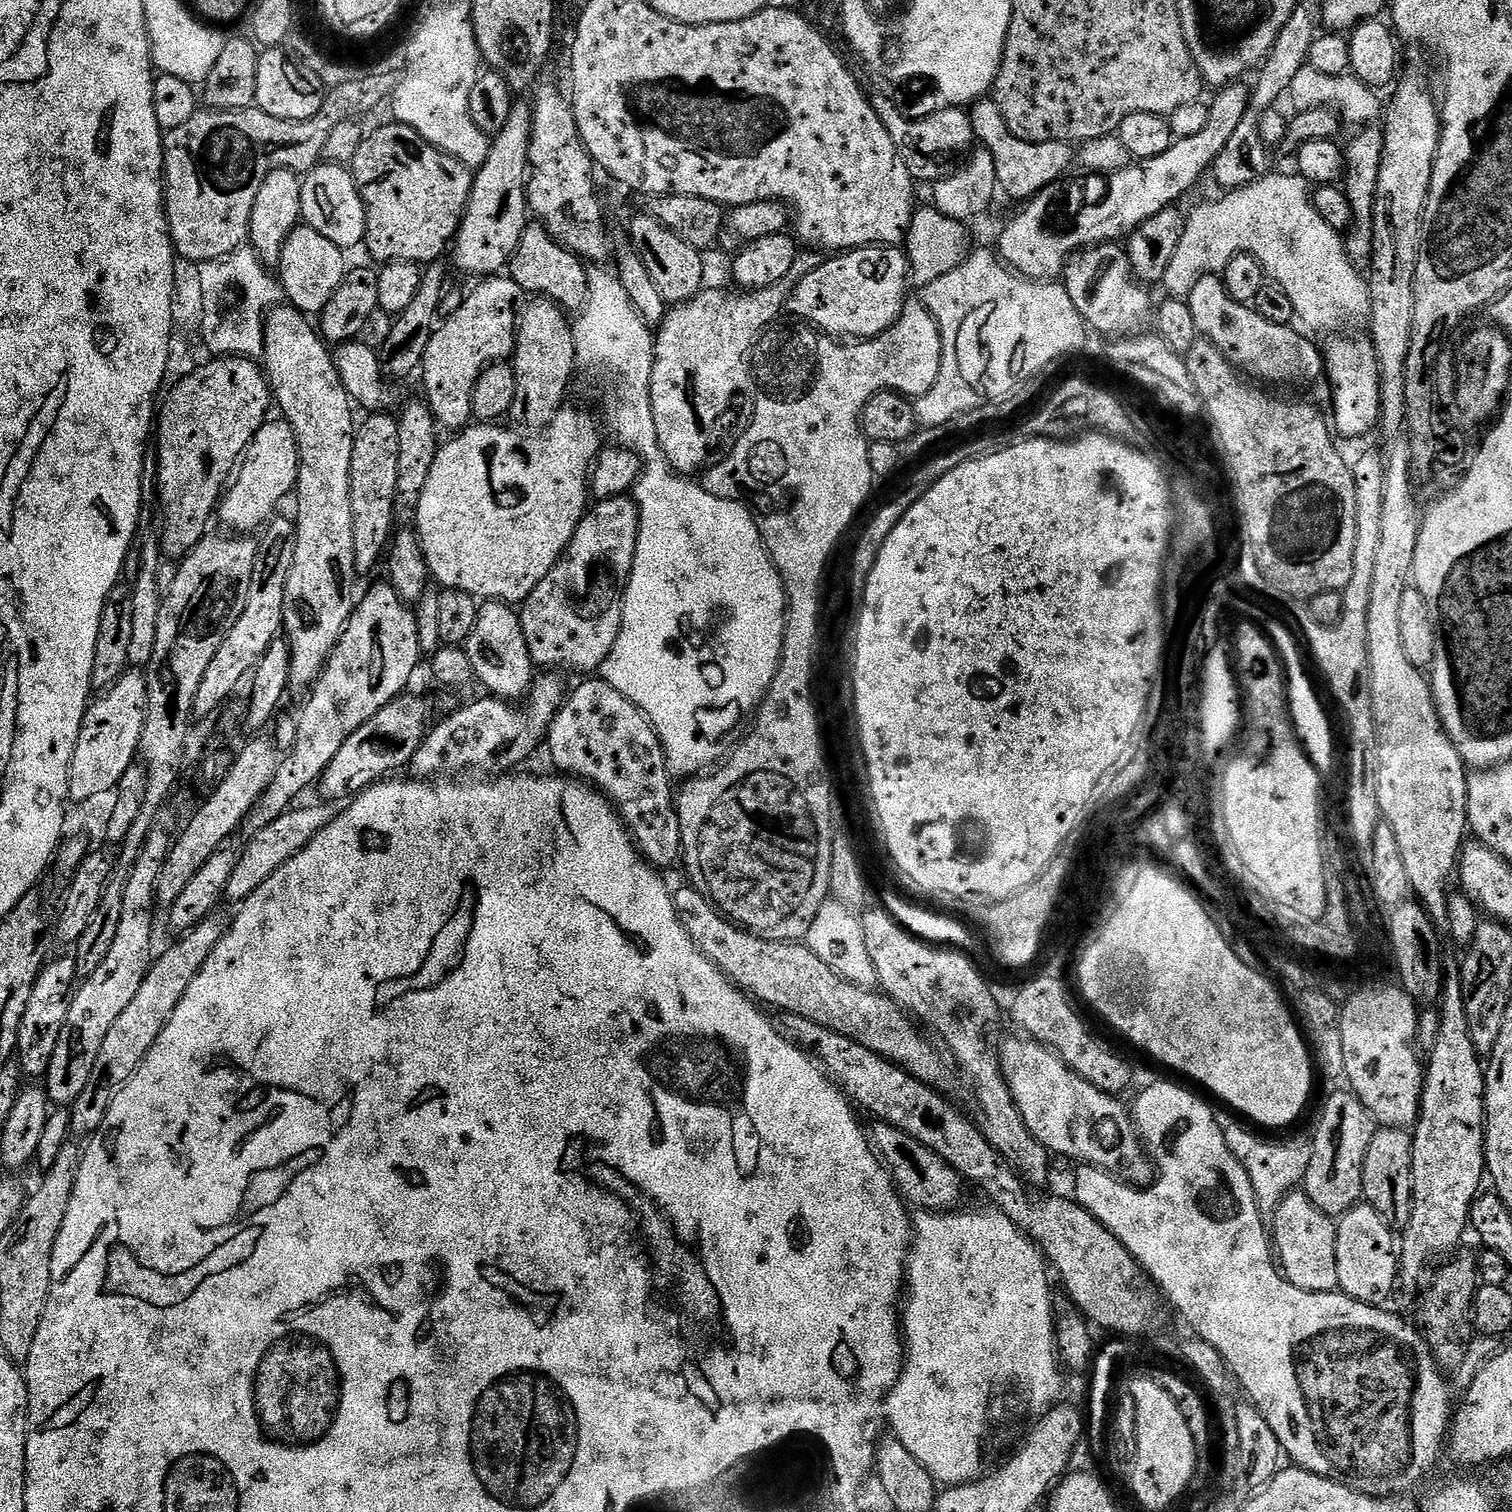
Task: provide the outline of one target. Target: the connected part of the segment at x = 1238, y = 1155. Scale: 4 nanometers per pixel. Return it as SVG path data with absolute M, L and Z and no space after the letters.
M1232 1124L1224 1128L1224 1137L1230 1154L1234 1154L1234 1158L1250 1178L1250 1186L1254 1190L1261 1213L1272 1214L1285 1196L1303 1181L1310 1166L1312 1142L1307 1135L1296 1136L1285 1144L1279 1144L1276 1140L1263 1140L1262 1137L1247 1132L1240 1124Z

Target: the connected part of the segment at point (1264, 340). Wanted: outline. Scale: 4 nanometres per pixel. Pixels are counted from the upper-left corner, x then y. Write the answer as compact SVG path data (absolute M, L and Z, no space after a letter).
M1219 275L1202 276L1197 279L1192 293L1186 297L1190 314L1193 315L1194 326L1197 333L1209 344L1217 348L1221 355L1228 360L1228 363L1236 370L1239 370L1245 377L1253 381L1265 380L1268 384L1296 384L1299 380L1316 380L1321 378L1324 364L1322 361L1321 349L1318 350L1310 341L1307 335L1299 336L1292 328L1284 324L1275 324L1264 316L1259 316L1254 307L1247 303L1240 303L1232 300L1224 289L1224 284Z

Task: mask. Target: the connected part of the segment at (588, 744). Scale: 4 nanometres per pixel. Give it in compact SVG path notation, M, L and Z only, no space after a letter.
M588 678L585 684L567 693L565 702L558 710L554 722L548 727L546 749L557 773L567 774L581 782L587 782L600 795L605 796L628 829L637 852L657 870L665 870L682 856L680 847L680 823L674 803L673 777L660 745L658 734L621 692L614 690L603 678Z

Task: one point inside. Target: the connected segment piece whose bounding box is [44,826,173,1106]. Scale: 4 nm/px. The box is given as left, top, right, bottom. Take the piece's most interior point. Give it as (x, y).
(94, 1007)

